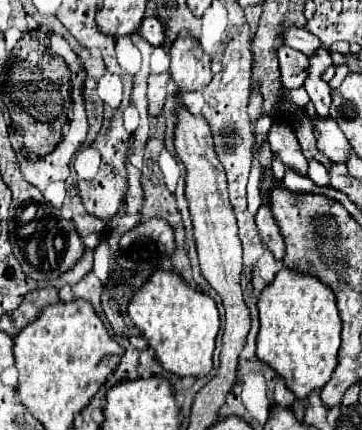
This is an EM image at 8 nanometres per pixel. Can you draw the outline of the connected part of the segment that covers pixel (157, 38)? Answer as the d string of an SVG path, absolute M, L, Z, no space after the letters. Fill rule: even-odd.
M144 16L138 32L140 32L152 46L162 46L162 42L164 42L164 38L166 38L166 36L164 36L164 22L158 20L158 18L148 18L148 16Z

